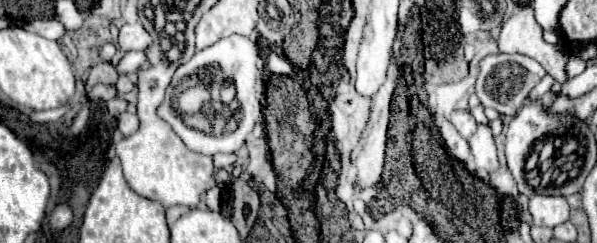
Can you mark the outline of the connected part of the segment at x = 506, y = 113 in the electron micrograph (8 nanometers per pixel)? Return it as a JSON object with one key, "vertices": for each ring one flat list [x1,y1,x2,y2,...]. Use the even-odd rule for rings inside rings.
{"vertices":[[488,55,478,63,476,95,484,107,496,109,502,117,514,117,514,113,526,103,530,89,546,75,542,65,524,55]]}

